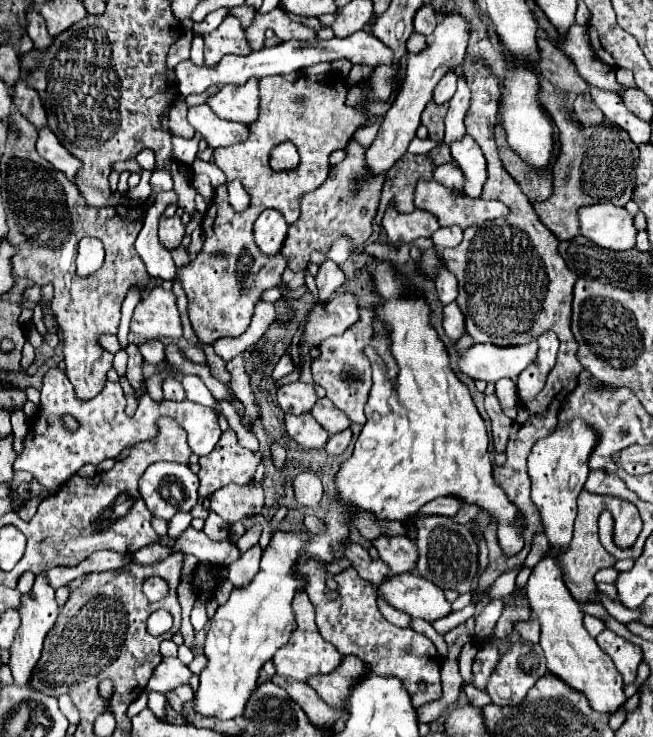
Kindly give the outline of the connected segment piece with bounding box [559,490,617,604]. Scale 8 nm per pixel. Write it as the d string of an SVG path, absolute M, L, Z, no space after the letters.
M583 490L579 494L577 506L577 520L575 520L575 534L573 540L569 544L569 548L561 554L561 568L563 568L563 580L571 592L571 596L579 602L579 604L587 604L587 602L599 602L599 590L597 590L597 582L593 580L593 576L601 570L601 568L609 568L615 566L615 558L609 556L609 552L605 552L603 544L599 542L597 536L597 518L603 510L611 510L611 500L613 496L599 496L599 494L591 494L587 490Z

